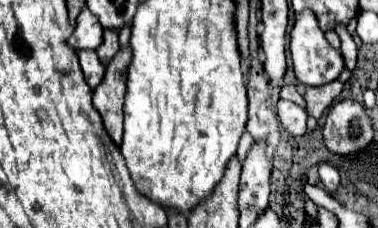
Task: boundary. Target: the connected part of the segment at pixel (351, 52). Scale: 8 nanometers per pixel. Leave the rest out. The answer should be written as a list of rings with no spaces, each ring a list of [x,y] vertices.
[[[339,23],[339,25],[335,27],[335,33],[337,33],[339,39],[341,39],[341,53],[343,53],[343,57],[345,57],[345,67],[347,67],[349,71],[353,71],[353,69],[355,69],[355,63],[357,63],[357,45],[355,45],[355,41],[351,39],[351,35],[349,35],[349,31],[347,31],[347,27],[345,27],[343,23]]]

